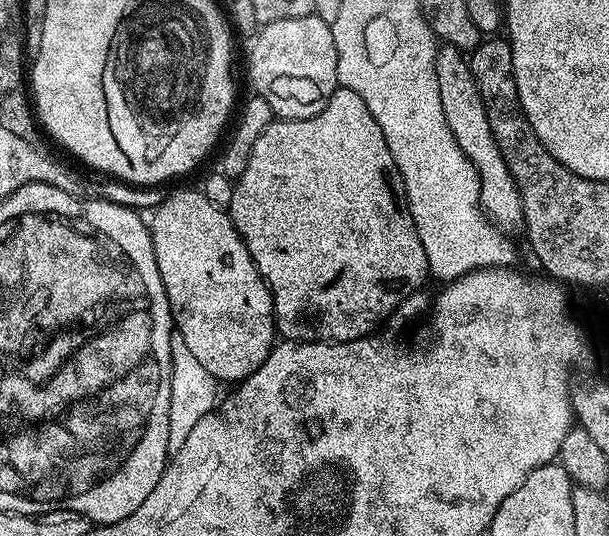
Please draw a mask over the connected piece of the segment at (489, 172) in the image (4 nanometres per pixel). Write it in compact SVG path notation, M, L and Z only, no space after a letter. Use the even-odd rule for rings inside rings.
M441 47L436 53L436 77L438 98L442 98L442 114L446 118L446 126L450 126L450 134L454 134L462 154L470 158L480 175L480 205L484 207L484 213L505 234L512 234L515 228L523 229L524 210L520 191L492 133L469 57L459 48Z

